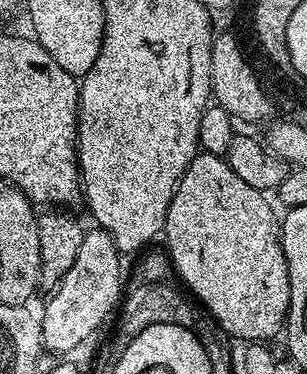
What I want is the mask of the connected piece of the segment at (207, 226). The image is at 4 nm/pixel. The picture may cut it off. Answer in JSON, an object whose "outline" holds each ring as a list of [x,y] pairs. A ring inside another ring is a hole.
{"outline":[[[206,153],[196,154],[185,169],[167,210],[165,236],[170,262],[174,270],[187,282],[186,290],[207,306],[212,320],[228,336],[236,335],[244,341],[271,341],[284,330],[291,300],[289,269],[283,252],[281,219],[271,208],[264,192],[253,189],[237,173],[233,173],[226,158]]]}

